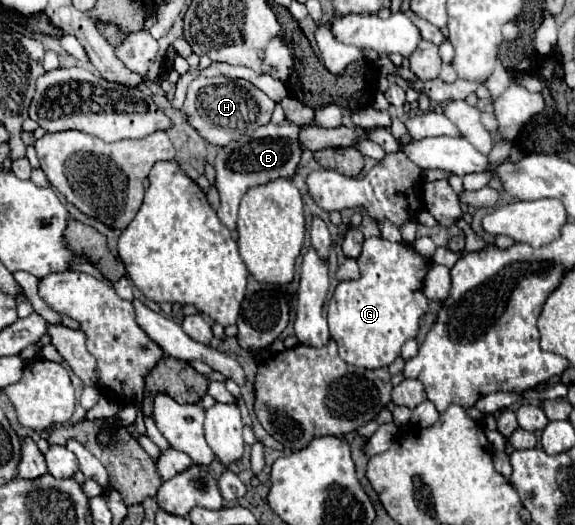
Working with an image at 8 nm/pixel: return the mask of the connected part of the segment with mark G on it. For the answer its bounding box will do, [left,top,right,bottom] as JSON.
[329,236,431,370]

